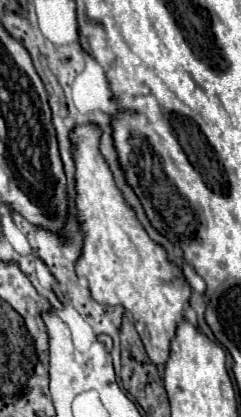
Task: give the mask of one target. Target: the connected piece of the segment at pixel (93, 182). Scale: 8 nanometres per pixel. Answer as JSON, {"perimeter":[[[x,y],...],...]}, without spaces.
{"perimeter":[[[94,122],[70,130],[72,158],[76,166],[78,228],[84,238],[80,258],[76,260],[76,274],[88,282],[90,294],[96,302],[108,306],[120,304],[132,312],[148,358],[156,366],[162,366],[168,358],[176,326],[184,318],[182,306],[190,298],[190,286],[180,266],[168,260],[166,248],[146,234],[134,208],[116,186],[112,170],[98,148],[100,138],[102,130]]]}

